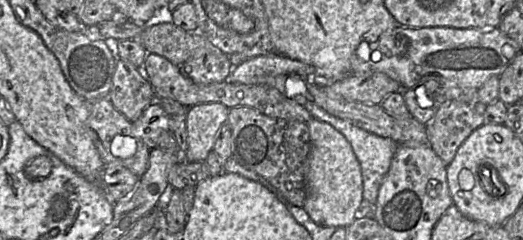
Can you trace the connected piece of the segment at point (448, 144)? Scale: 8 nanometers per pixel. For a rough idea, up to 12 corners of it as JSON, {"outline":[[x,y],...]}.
{"outline":[[478,90],[439,105],[428,144],[447,166],[485,123]]}

